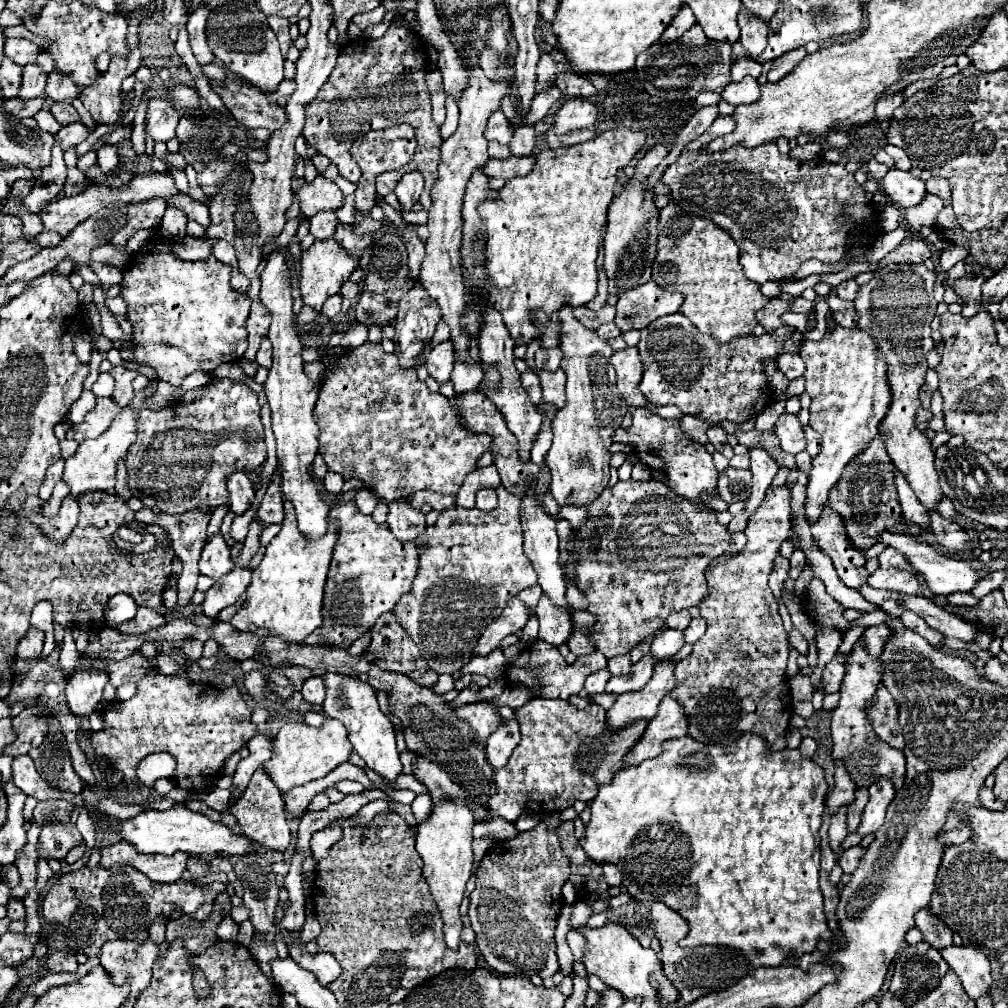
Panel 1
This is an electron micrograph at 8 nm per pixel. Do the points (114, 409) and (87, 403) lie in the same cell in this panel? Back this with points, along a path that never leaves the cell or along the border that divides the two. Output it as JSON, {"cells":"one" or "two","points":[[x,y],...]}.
{"cells":"two","points":[[73,425],[83,422],[84,418],[90,412],[92,412],[94,408],[96,408],[97,398]]}

